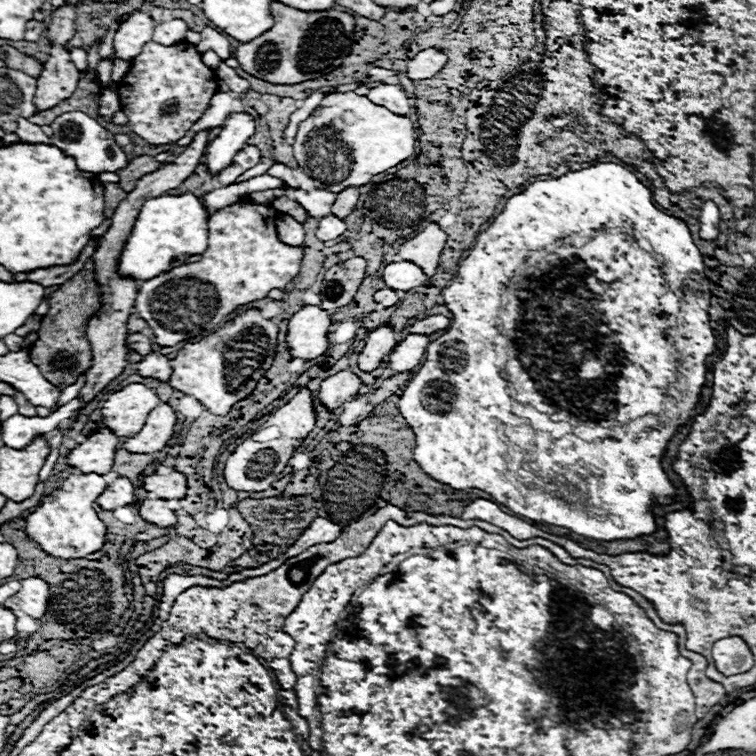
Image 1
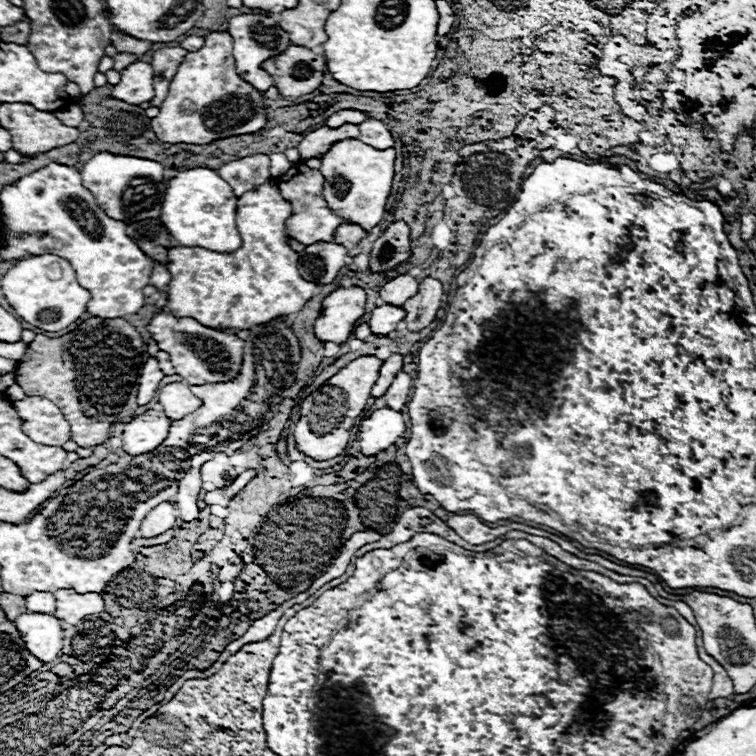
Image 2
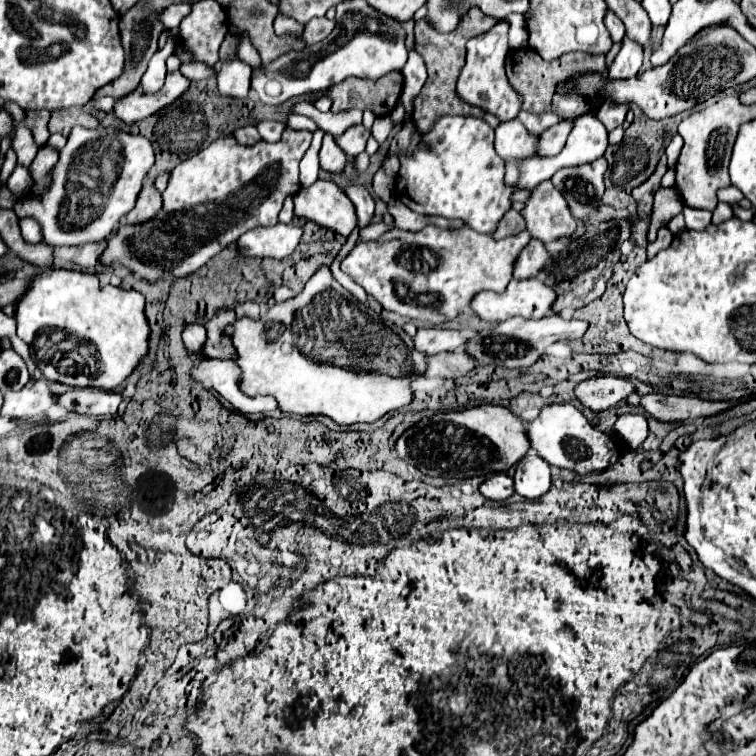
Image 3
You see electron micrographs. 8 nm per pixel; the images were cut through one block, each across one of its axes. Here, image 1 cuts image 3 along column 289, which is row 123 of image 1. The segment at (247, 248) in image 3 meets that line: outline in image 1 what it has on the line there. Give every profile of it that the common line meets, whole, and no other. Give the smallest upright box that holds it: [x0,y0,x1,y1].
[206,112,256,174]

